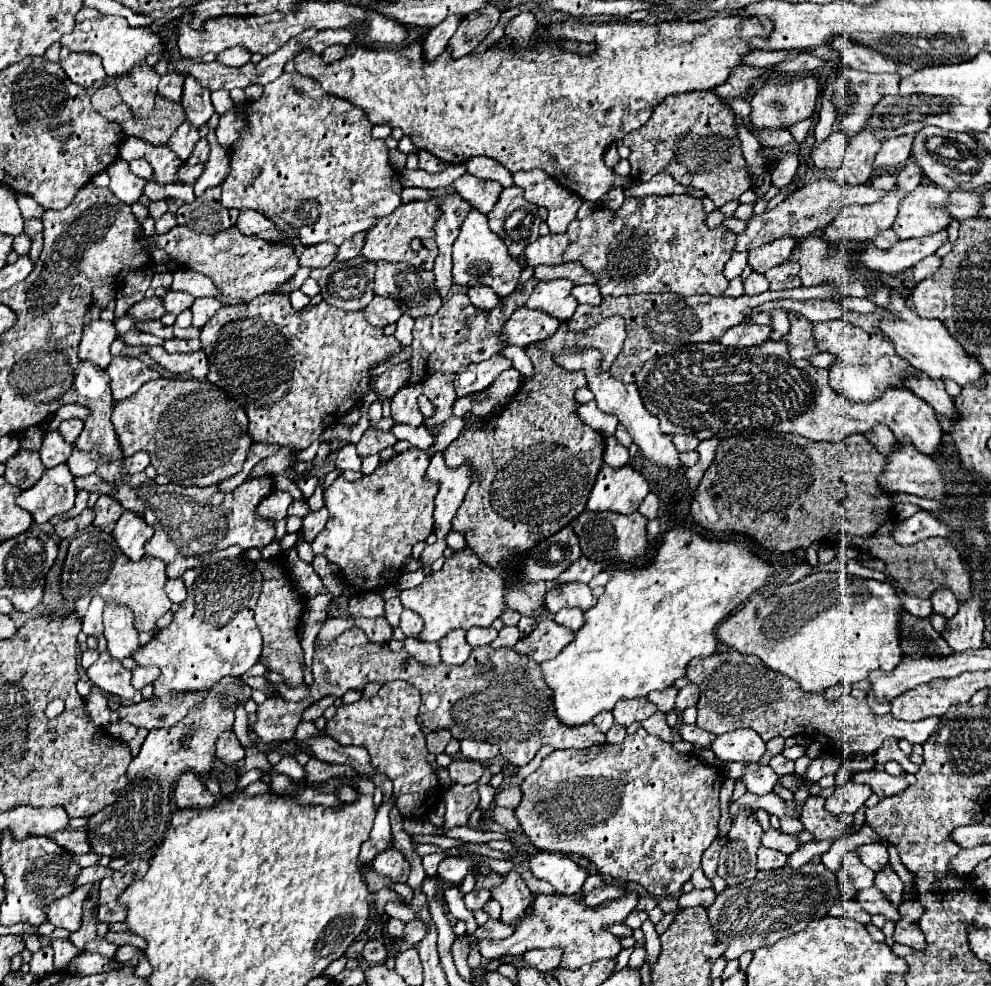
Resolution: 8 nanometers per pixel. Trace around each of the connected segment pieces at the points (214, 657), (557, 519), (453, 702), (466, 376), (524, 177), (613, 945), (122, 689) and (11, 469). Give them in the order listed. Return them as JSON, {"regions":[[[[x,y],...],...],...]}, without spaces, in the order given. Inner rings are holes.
{"regions":[[[[229,546],[209,560],[201,562],[201,566],[187,570],[183,574],[187,586],[187,598],[179,604],[179,610],[173,614],[173,620],[167,628],[159,630],[147,644],[133,654],[139,666],[155,664],[161,670],[161,676],[153,682],[153,700],[161,700],[171,692],[205,692],[223,676],[243,676],[261,654],[261,634],[253,620],[253,606],[257,602],[257,594],[261,592],[261,572],[255,570],[253,560],[243,556],[243,548]]],[[[621,316],[605,318],[579,332],[571,330],[567,320],[561,322],[551,338],[525,348],[525,354],[533,364],[533,376],[523,376],[519,390],[493,416],[479,418],[467,412],[463,420],[479,420],[479,426],[467,426],[443,450],[447,468],[469,464],[473,478],[467,496],[451,522],[453,530],[465,536],[473,554],[491,568],[503,572],[505,604],[519,614],[539,614],[547,592],[543,580],[521,584],[517,580],[519,564],[539,542],[565,528],[585,510],[605,450],[605,438],[577,416],[581,404],[575,400],[575,392],[587,386],[585,372],[561,368],[555,362],[555,354],[589,346],[601,352],[601,370],[609,370],[621,352],[623,340],[625,320]]],[[[349,630],[339,634],[327,650],[315,650],[313,668],[315,680],[311,684],[311,694],[305,700],[291,702],[281,696],[271,696],[257,706],[259,718],[253,728],[263,742],[291,740],[301,722],[301,712],[325,696],[343,696],[347,690],[363,690],[371,682],[383,684],[389,680],[405,680],[421,692],[423,704],[419,722],[429,732],[449,730],[457,740],[471,738],[493,742],[499,746],[501,756],[515,766],[531,762],[545,744],[553,748],[589,748],[605,742],[605,734],[593,724],[569,730],[569,726],[559,726],[561,722],[555,722],[553,706],[549,706],[549,690],[545,690],[545,684],[541,682],[539,664],[515,654],[513,648],[477,646],[461,666],[447,666],[443,662],[431,666],[417,662],[405,650],[391,652],[387,644],[373,646],[361,630]]],[[[495,354],[483,362],[473,362],[463,372],[455,374],[455,380],[453,380],[455,394],[465,396],[465,394],[471,394],[477,390],[485,390],[507,368],[511,368],[511,362],[499,354]]],[[[541,170],[515,172],[513,180],[515,180],[515,186],[523,190],[523,196],[527,202],[545,206],[549,210],[547,224],[551,232],[565,232],[569,222],[575,220],[577,208],[583,204],[581,198],[565,190],[561,184],[553,182],[553,178],[549,178]]],[[[589,874],[583,888],[577,894],[537,894],[531,904],[531,914],[521,920],[515,932],[503,940],[485,940],[479,942],[479,952],[483,958],[491,960],[497,956],[521,956],[533,948],[561,948],[563,956],[557,970],[577,970],[583,964],[593,964],[603,958],[615,958],[621,950],[619,938],[609,932],[609,926],[623,924],[625,918],[635,910],[639,892],[625,888],[625,894],[613,900],[605,900],[599,906],[587,906],[581,896],[589,894],[591,890],[607,884],[601,874]]],[[[103,652],[99,660],[87,670],[87,676],[103,692],[119,696],[121,700],[131,700],[135,696],[135,688],[131,686],[131,672],[123,668],[121,662],[113,662],[107,652]]],[[[19,450],[13,458],[7,460],[5,478],[9,484],[25,490],[25,488],[35,486],[39,482],[39,478],[43,476],[43,472],[45,472],[45,466],[37,452]]]]}

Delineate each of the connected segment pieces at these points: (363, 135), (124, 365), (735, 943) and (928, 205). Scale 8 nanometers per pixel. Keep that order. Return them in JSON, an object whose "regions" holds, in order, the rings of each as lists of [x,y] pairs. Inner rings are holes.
{"regions":[[[[283,72],[277,80],[263,86],[263,96],[259,100],[247,102],[243,106],[243,112],[247,116],[247,128],[241,130],[239,138],[231,144],[231,170],[229,170],[229,176],[225,178],[225,182],[221,184],[221,190],[223,190],[221,204],[223,206],[239,208],[239,210],[251,208],[251,210],[265,214],[271,222],[281,226],[281,230],[285,230],[285,234],[289,234],[289,238],[297,238],[297,242],[301,242],[301,246],[311,246],[311,244],[319,244],[319,242],[331,242],[331,244],[339,246],[343,240],[351,238],[353,234],[367,230],[375,222],[377,216],[389,216],[401,204],[399,194],[403,188],[397,182],[399,174],[389,166],[389,160],[387,160],[389,150],[387,150],[385,142],[371,138],[371,126],[373,124],[369,122],[365,110],[361,110],[359,106],[351,104],[345,98],[325,94],[321,90],[321,86],[317,84],[317,80],[301,76],[299,72]]],[[[115,356],[107,372],[111,376],[111,390],[117,402],[135,394],[145,382],[157,380],[161,376],[157,370],[151,370],[135,356]]],[[[805,864],[801,868],[783,866],[777,870],[757,872],[749,882],[727,886],[705,910],[715,938],[727,944],[723,958],[733,960],[747,950],[753,952],[803,930],[813,918],[827,916],[829,906],[839,898],[837,874],[827,870],[823,864]]],[[[919,184],[913,192],[909,192],[899,204],[899,214],[893,224],[895,234],[901,240],[935,234],[937,230],[945,230],[953,220],[945,210],[949,202],[949,192],[937,184]]]]}

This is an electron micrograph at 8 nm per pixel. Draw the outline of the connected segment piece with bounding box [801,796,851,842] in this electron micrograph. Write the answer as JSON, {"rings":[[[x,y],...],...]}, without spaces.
{"rings":[[[809,796],[803,804],[801,812],[801,824],[807,832],[813,834],[813,842],[837,842],[845,830],[851,826],[846,826],[835,814],[829,814],[825,810],[825,798],[823,796]]]}

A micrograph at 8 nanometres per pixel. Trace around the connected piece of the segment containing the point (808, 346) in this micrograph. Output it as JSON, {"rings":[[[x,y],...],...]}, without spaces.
{"rings":[[[789,312],[789,334],[783,336],[783,342],[789,348],[791,358],[809,358],[813,354],[819,354],[813,334],[811,334],[811,322],[795,312]]]}

